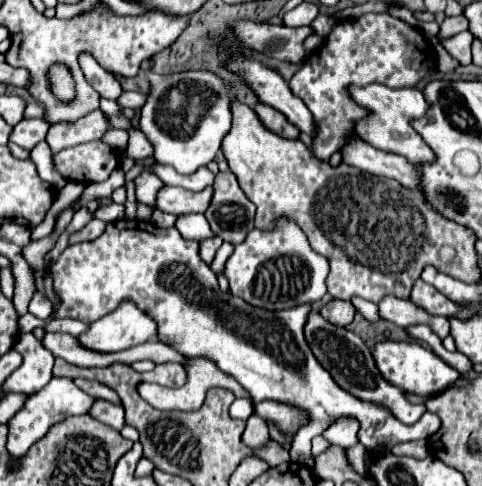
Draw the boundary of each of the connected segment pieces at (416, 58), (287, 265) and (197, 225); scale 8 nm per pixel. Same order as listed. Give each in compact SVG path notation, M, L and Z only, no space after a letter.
M364 13L356 19L338 21L324 37L320 49L312 51L290 79L290 91L304 101L314 115L318 135L314 137L314 157L328 159L352 137L358 137L356 123L368 117L368 109L352 101L348 87L382 83L388 87L416 87L424 77L436 73L436 55L426 35L390 13Z
M280 217L276 221L274 229L254 229L244 243L236 245L232 257L226 261L226 271L224 271L228 283L230 283L230 293L244 299L246 303L268 309L268 311L280 311L280 309L292 309L304 303L314 303L320 301L326 295L326 275L328 275L328 259L316 253L310 245L308 239L304 237L302 229L288 217Z
M186 213L186 215L176 215L176 223L174 227L180 231L180 235L184 235L186 239L196 239L202 241L212 233L206 217L202 213Z

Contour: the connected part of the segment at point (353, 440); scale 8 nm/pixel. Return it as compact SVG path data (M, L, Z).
M338 417L332 425L328 425L322 437L334 445L354 447L358 445L358 431L360 431L360 423L354 417Z

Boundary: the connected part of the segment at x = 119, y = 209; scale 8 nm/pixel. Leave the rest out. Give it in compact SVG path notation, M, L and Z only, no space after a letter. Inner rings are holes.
M110 203L108 207L102 207L102 209L94 211L94 217L102 219L102 221L118 221L118 219L126 217L126 209L124 209L124 205Z

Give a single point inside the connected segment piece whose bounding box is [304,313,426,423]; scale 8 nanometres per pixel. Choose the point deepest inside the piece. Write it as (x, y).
(344, 355)

